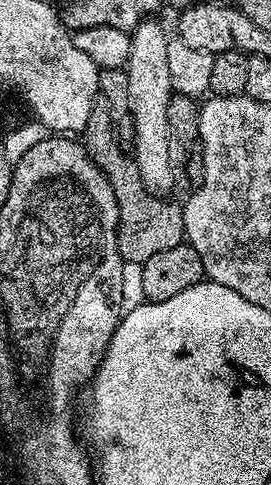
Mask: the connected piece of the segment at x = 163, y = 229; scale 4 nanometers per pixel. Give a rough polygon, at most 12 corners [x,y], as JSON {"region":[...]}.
{"region":[[95,96],[80,133],[116,194],[123,261],[183,243],[183,205],[144,186]]}

